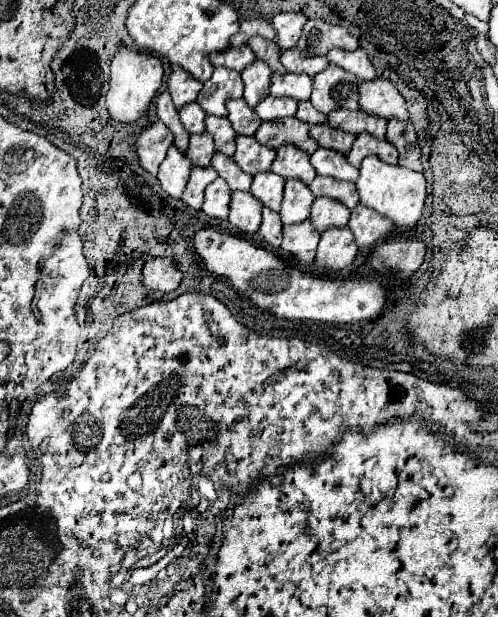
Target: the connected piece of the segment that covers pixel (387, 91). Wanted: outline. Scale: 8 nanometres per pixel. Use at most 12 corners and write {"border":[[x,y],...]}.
{"border":[[383,77],[359,83],[359,107],[409,119],[405,99]]}

